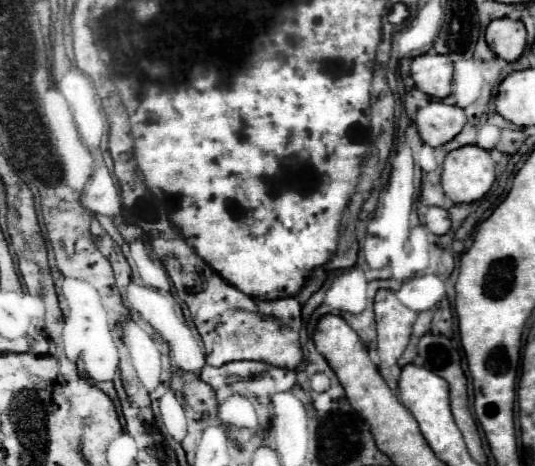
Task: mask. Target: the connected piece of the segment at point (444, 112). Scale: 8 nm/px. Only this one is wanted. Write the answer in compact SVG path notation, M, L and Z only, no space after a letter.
M431 100L429 106L419 108L415 124L425 144L443 146L465 126L467 118L459 106L449 106L439 100Z

